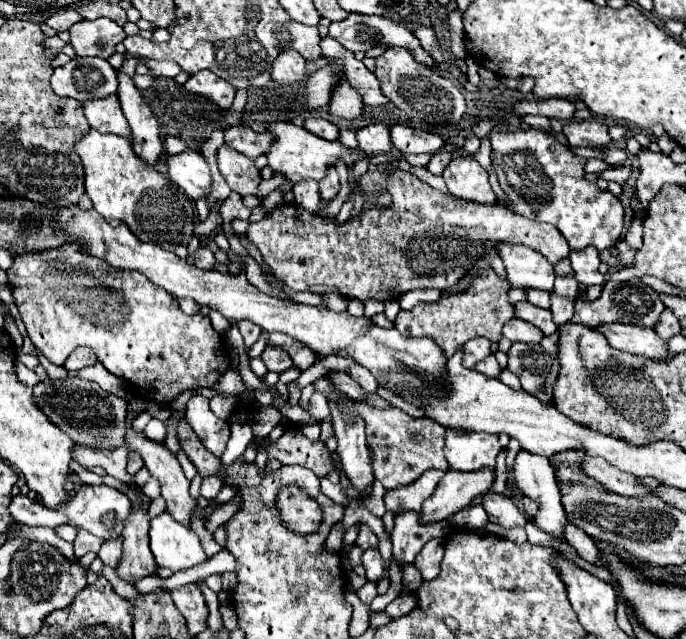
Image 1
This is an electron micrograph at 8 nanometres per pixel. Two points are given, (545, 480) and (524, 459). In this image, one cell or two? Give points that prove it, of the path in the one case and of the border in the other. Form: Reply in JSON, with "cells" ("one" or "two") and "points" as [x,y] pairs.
{"cells":"one","points":[[536,467]]}

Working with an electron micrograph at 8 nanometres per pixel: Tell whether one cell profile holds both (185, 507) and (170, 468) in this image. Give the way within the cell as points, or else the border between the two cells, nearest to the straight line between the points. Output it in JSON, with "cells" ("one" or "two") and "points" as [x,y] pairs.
{"cells":"one","points":[[181,481]]}

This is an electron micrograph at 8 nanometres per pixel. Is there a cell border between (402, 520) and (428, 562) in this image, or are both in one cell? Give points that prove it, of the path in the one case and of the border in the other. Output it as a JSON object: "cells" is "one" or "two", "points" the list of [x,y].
{"cells":"two","points":[[414,564],[415,558],[419,555],[419,552],[421,552],[423,546],[425,546],[425,544],[427,544],[429,540],[433,538],[446,538]]}

